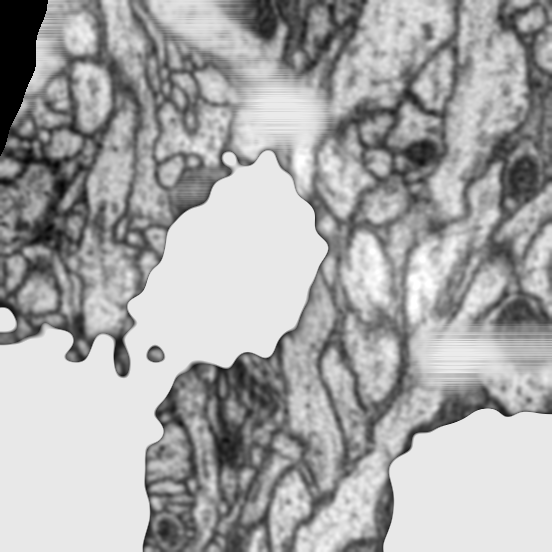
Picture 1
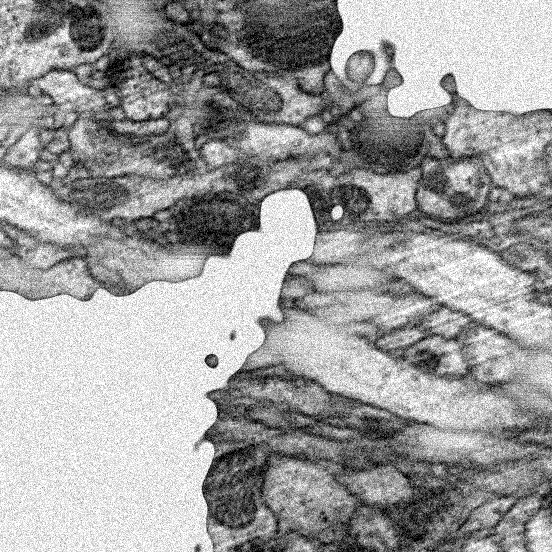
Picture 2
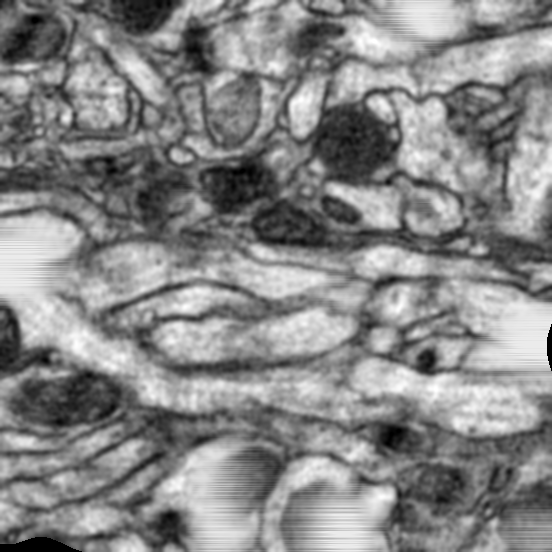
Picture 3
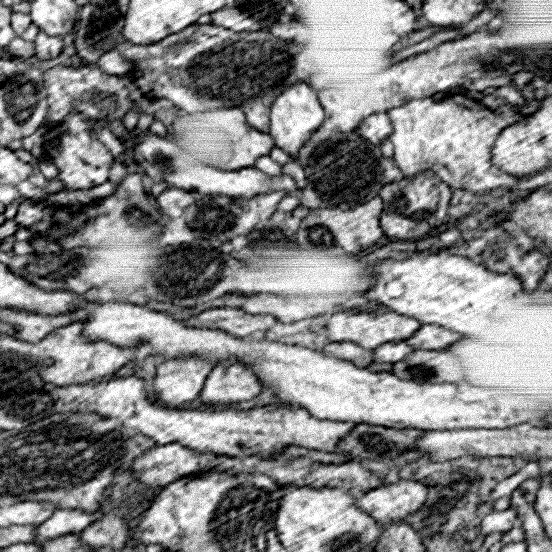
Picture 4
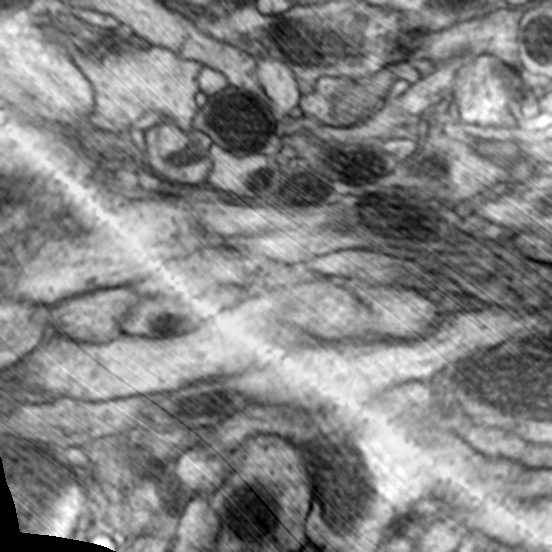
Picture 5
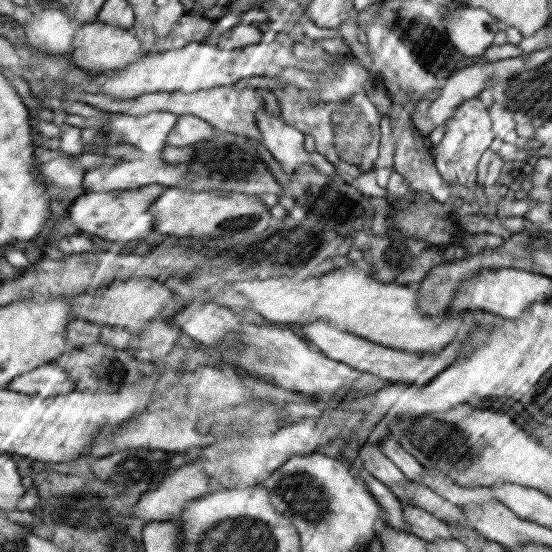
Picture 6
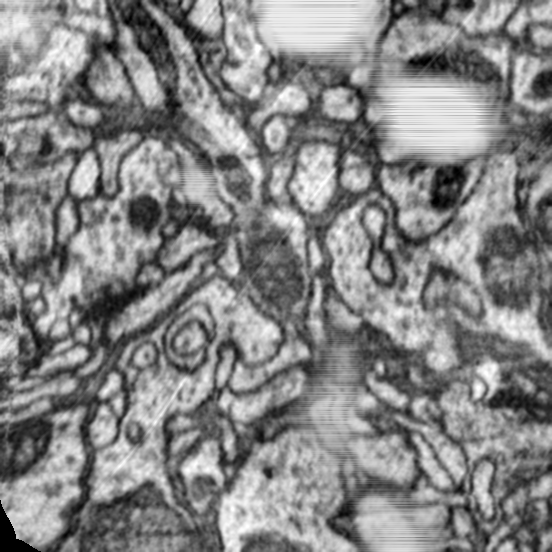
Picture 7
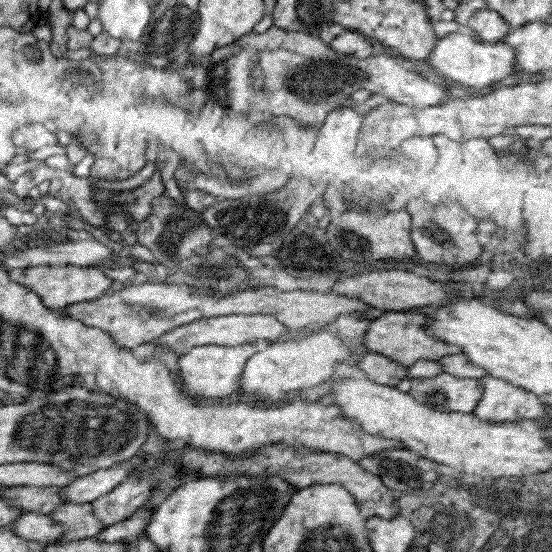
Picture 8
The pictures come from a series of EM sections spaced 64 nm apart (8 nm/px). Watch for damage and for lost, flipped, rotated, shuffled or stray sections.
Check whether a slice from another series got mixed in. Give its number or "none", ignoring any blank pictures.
7

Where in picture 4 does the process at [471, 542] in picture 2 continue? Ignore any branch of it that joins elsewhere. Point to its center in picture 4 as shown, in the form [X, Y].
[500, 521]

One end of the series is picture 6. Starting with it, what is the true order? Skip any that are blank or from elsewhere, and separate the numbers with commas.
6, 1, 3, 8, 5, 4, 2

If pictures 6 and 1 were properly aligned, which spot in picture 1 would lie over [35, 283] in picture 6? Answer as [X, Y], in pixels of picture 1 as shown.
[319, 73]

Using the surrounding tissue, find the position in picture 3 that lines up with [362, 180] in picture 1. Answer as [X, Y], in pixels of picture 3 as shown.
[409, 318]

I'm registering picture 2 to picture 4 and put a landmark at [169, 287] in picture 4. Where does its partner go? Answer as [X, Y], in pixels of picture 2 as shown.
[199, 238]

